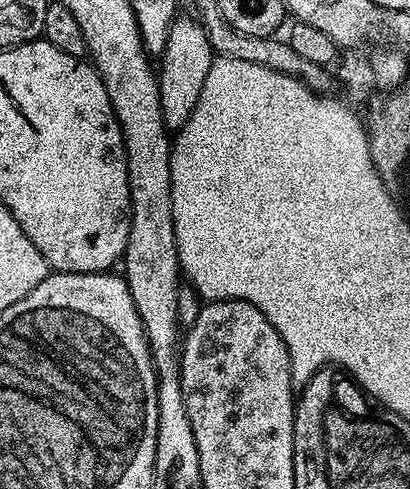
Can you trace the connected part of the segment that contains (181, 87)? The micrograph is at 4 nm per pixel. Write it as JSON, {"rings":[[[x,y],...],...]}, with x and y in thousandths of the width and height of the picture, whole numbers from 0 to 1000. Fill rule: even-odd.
{"rings":[[[429,35],[412,59],[412,84],[385,131],[388,196],[393,198],[393,231],[402,239],[410,264],[446,260],[480,223],[480,198],[490,198],[490,174],[500,174],[500,155],[510,151],[520,106],[505,63],[483,37],[446,39]]]}

